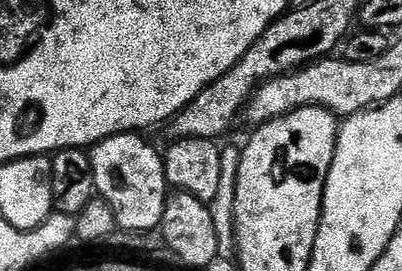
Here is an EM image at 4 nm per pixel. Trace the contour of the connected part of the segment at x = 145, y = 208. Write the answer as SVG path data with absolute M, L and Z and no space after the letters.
M141 133L113 135L92 148L89 160L95 173L97 195L115 213L118 228L139 232L160 228L165 201L171 188L165 176L162 152L156 151Z

